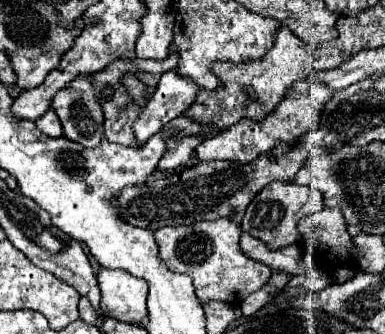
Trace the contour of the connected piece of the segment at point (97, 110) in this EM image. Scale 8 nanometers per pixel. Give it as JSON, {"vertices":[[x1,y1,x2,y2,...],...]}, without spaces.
{"vertices":[[80,74,52,98,52,110,64,126,64,136,88,148,98,146,104,134,102,106,96,102,92,80,94,74]]}

